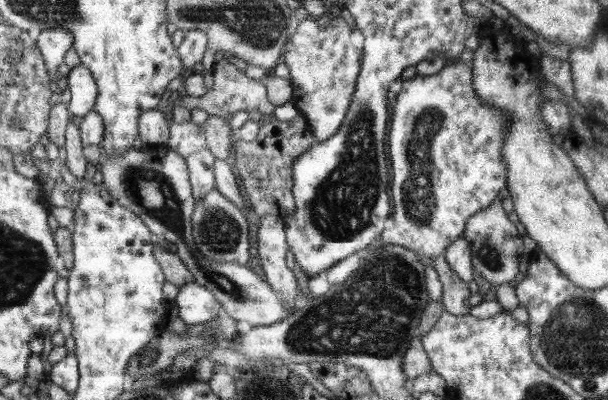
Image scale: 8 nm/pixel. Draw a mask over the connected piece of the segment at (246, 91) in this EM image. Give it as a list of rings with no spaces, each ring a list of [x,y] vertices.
[[[225,58],[215,63],[213,66],[213,76],[214,84],[210,90],[207,90],[206,94],[200,97],[183,94],[180,97],[178,92],[175,92],[171,99],[178,100],[178,102],[181,102],[181,105],[184,106],[184,108],[188,108],[188,110],[200,108],[200,110],[206,110],[210,116],[218,115],[218,117],[226,119],[228,124],[230,124],[234,114],[240,112],[240,110],[248,112],[258,110],[261,114],[274,114],[276,106],[268,100],[265,81],[248,78],[244,71],[238,69]]]

